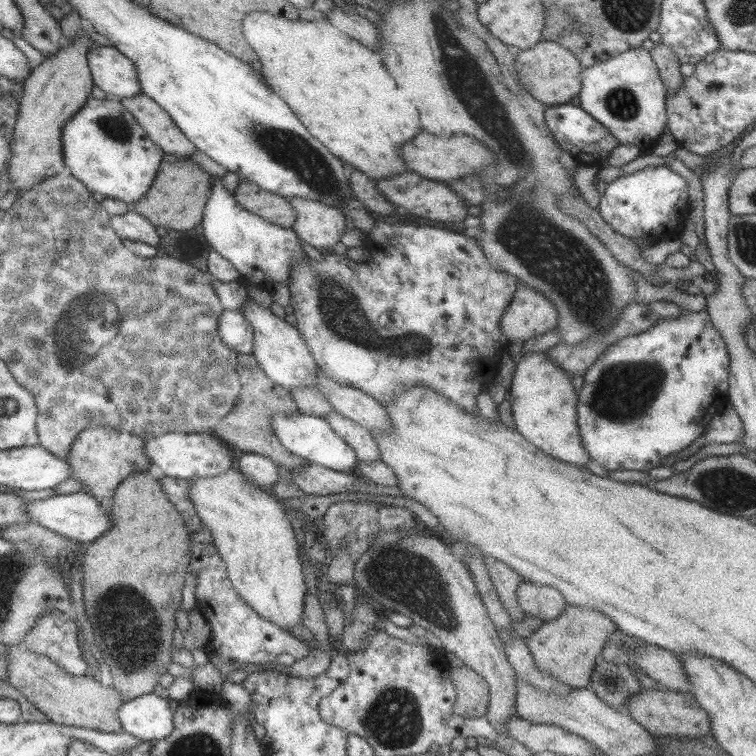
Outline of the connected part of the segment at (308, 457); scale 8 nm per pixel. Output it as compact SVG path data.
M299 411L287 414L273 413L270 427L281 446L307 463L317 464L336 472L345 472L351 470L358 460L355 452L331 430L323 417L303 414Z

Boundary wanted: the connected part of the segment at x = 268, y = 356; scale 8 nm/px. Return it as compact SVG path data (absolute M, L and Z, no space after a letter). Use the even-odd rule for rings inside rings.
M247 297L240 306L242 316L249 321L251 329L253 329L253 346L252 356L255 358L257 365L261 368L268 378L277 386L286 391L293 388L313 387L317 366L313 362L313 357L307 349L307 345L299 332L291 327L281 318L277 318L271 313L271 309L266 309L258 305Z

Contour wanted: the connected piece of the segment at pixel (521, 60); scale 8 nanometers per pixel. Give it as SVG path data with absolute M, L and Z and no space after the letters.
M541 40L531 48L521 50L515 56L515 70L520 84L529 94L543 105L565 104L580 91L581 81L579 74L583 68L573 54L559 44Z

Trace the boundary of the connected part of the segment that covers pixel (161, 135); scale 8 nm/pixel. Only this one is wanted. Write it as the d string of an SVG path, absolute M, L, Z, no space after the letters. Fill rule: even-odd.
M143 93L118 98L133 119L145 131L147 138L164 153L187 157L196 148L169 119L167 112Z

